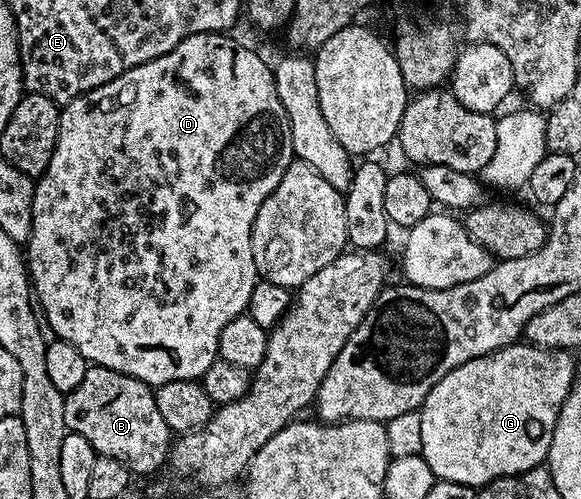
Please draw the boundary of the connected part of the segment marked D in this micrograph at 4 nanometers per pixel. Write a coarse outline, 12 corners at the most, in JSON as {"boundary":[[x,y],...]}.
{"boundary":[[194,34],[63,105],[26,245],[89,365],[199,380],[294,163]]}

